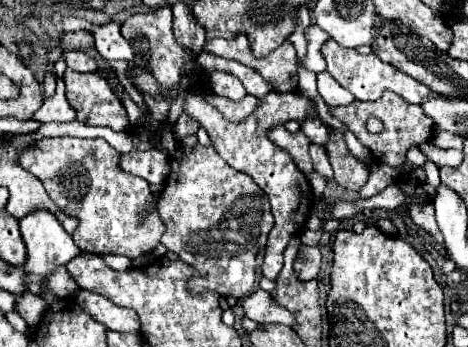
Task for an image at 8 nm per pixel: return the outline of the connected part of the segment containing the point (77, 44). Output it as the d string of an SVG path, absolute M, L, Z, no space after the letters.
M75 31L75 33L67 33L61 41L63 49L71 49L71 51L87 51L93 47L93 35L89 31Z

